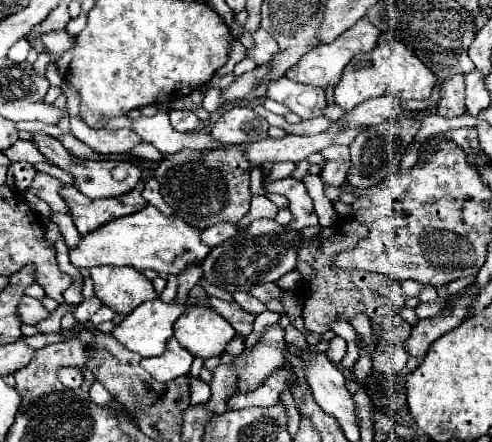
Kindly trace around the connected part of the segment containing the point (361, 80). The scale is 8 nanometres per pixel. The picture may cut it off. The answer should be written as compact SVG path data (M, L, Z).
M380 39L376 49L356 55L352 63L344 67L342 79L334 89L336 103L350 111L366 99L388 95L396 99L428 99L436 85L436 75L400 41L396 39Z

